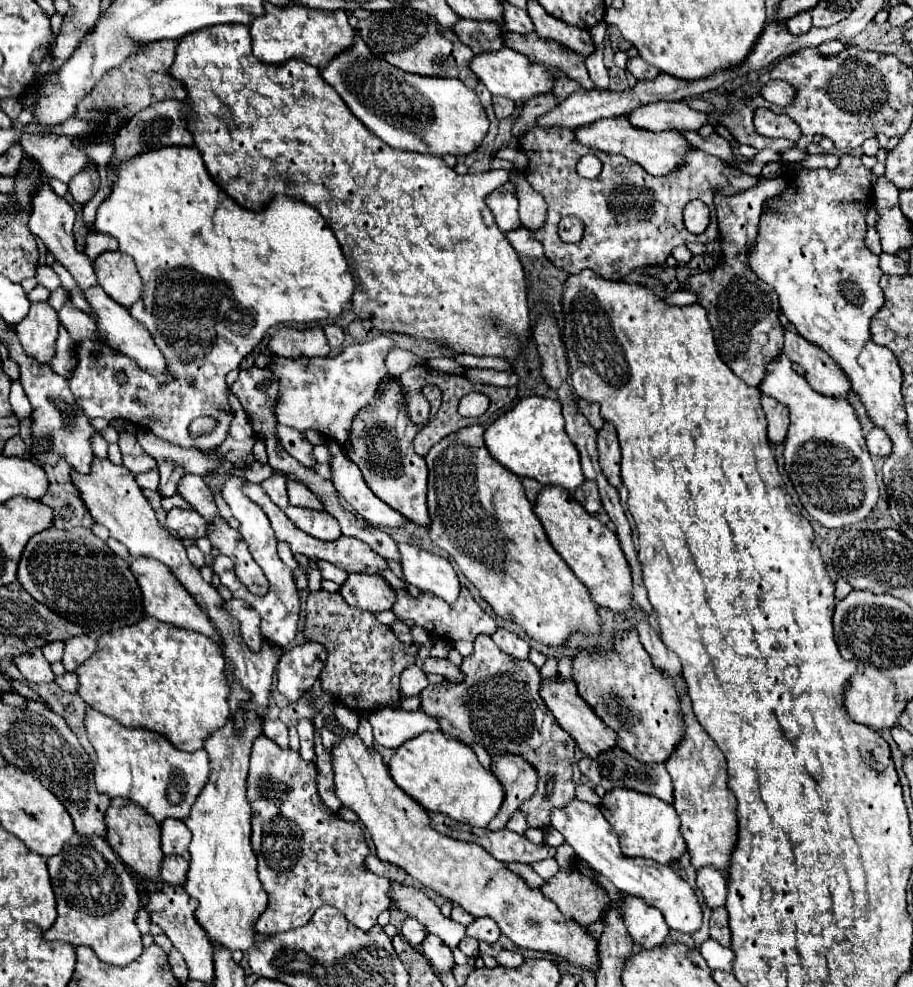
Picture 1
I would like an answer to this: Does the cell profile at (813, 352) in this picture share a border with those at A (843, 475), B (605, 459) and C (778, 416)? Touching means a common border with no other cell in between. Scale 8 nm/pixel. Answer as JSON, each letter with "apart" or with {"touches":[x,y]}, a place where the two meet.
{"A":{"touches":[819,392]},"B":"apart","C":"apart"}

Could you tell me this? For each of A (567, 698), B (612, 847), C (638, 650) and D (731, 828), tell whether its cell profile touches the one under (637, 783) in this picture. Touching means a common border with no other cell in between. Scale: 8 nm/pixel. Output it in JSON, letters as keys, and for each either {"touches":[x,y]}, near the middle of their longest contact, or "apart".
{"A":{"touches":[601,752]},"B":"apart","C":{"touches":[637,757]},"D":{"touches":[670,780]}}

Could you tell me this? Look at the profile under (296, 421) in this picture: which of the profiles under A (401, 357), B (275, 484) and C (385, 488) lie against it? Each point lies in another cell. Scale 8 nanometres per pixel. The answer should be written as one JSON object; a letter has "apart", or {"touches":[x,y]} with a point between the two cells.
{"A":{"touches":[385,366]},"B":"apart","C":{"touches":[356,416]}}

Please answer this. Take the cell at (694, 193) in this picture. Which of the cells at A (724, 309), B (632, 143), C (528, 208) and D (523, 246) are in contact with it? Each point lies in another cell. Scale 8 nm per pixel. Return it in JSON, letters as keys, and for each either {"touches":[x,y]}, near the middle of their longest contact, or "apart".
{"A":{"touches":[726,194]},"B":{"touches":[629,159]},"C":{"touches":[543,199]},"D":{"touches":[539,242]}}

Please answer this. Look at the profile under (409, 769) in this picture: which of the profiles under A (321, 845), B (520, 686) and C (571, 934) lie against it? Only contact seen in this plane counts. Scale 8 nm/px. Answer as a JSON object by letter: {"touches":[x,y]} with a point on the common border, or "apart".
{"A":"apart","B":{"touches":[455,737]},"C":{"touches":[405,792]}}

